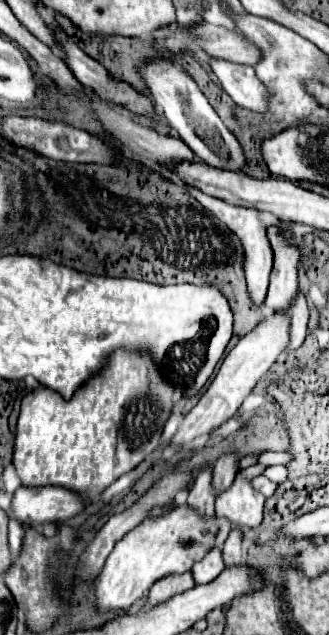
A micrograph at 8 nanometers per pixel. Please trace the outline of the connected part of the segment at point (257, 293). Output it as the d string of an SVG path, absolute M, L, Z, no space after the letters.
M180 178L176 180L176 184L184 186L184 188L190 192L190 196L194 196L208 212L212 212L218 220L222 220L222 222L240 238L240 242L242 242L242 246L244 246L244 252L246 252L246 262L244 262L246 268L244 268L244 270L246 270L248 292L250 292L254 304L260 306L260 304L264 302L264 298L266 298L268 278L270 278L272 262L274 262L274 252L270 250L270 240L266 238L266 224L262 222L260 212L254 210L254 208L246 208L246 206L234 206L234 204L230 204L230 202L224 202L224 200L220 200L220 198L214 198L214 196L210 196L210 194L204 194L202 190L198 190L198 188L194 188L194 186L184 184Z

